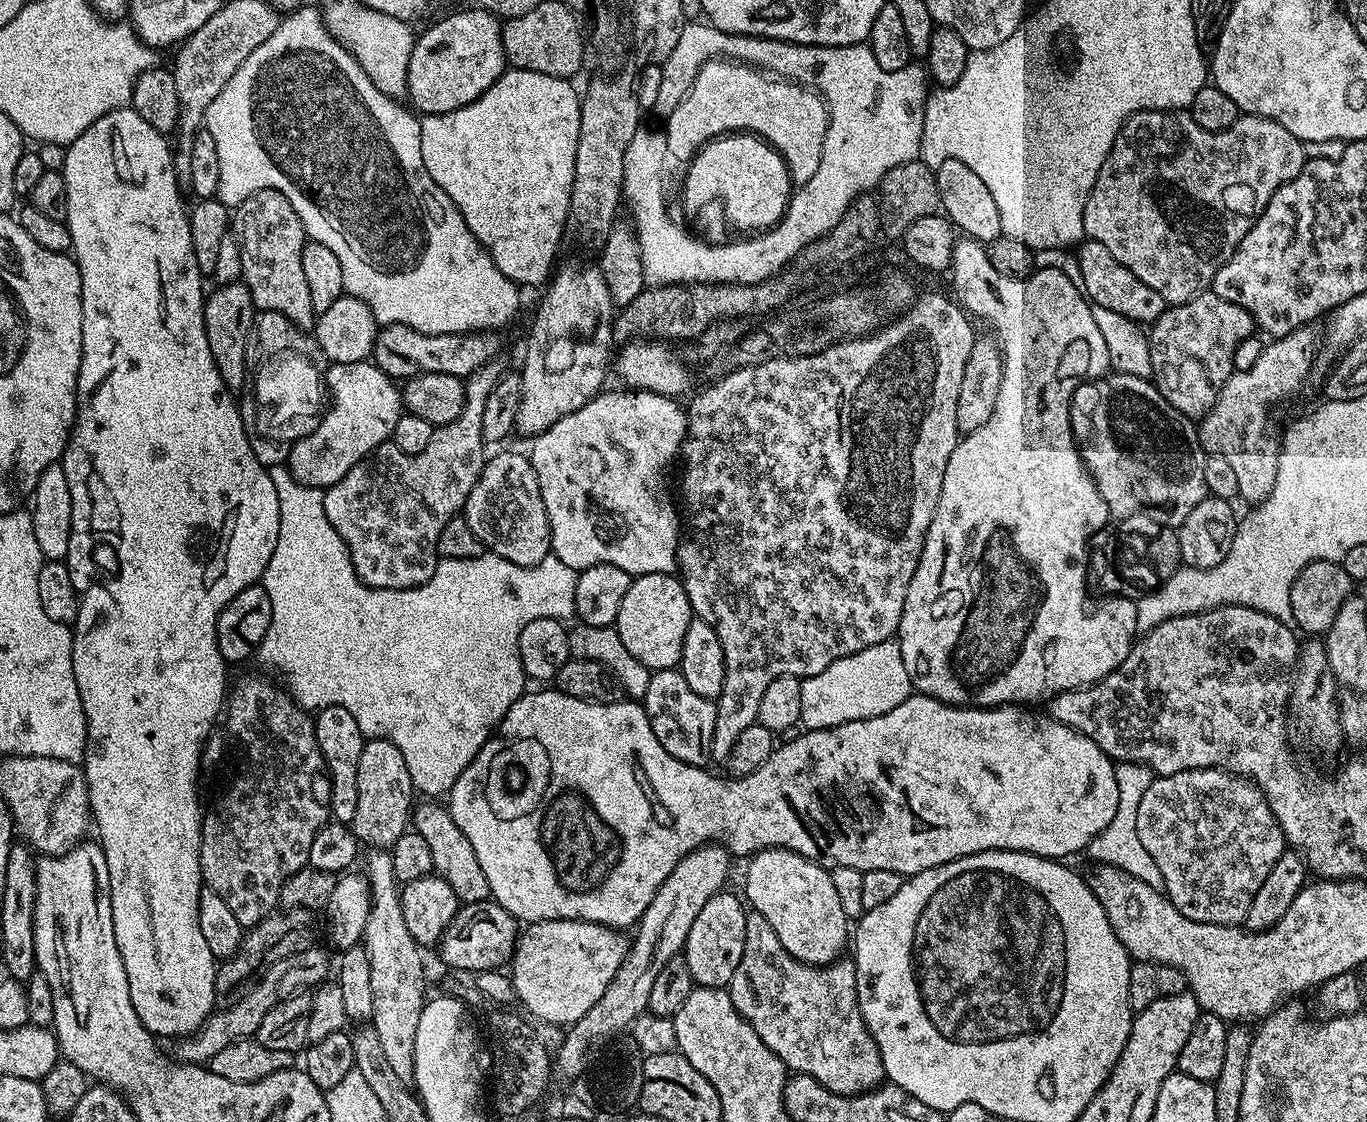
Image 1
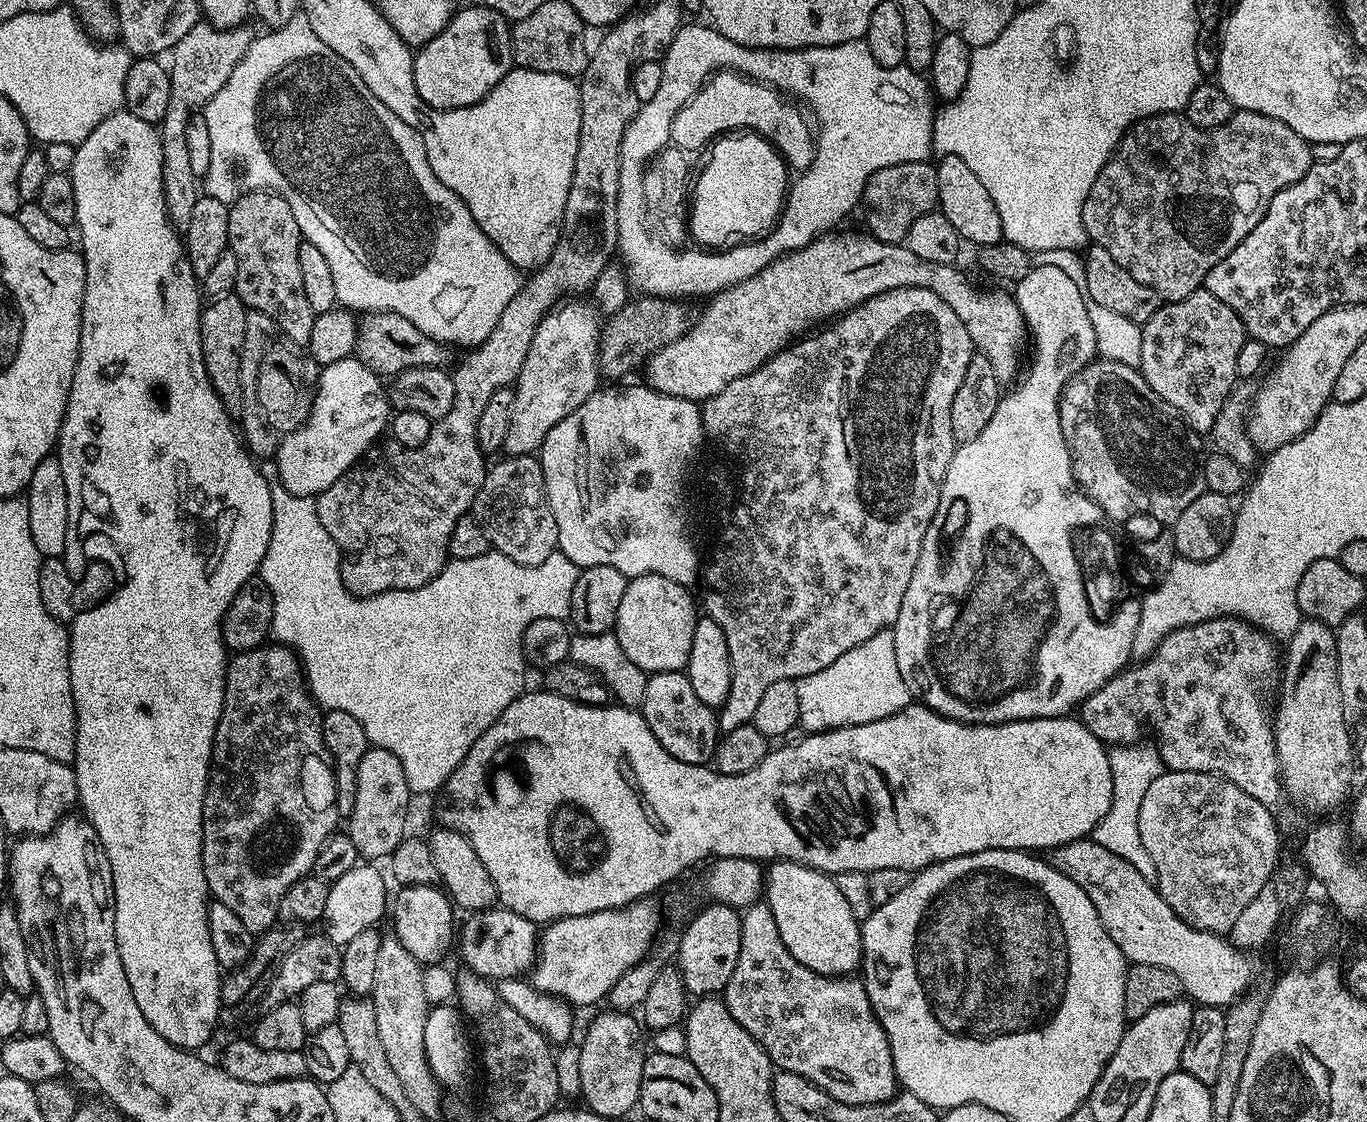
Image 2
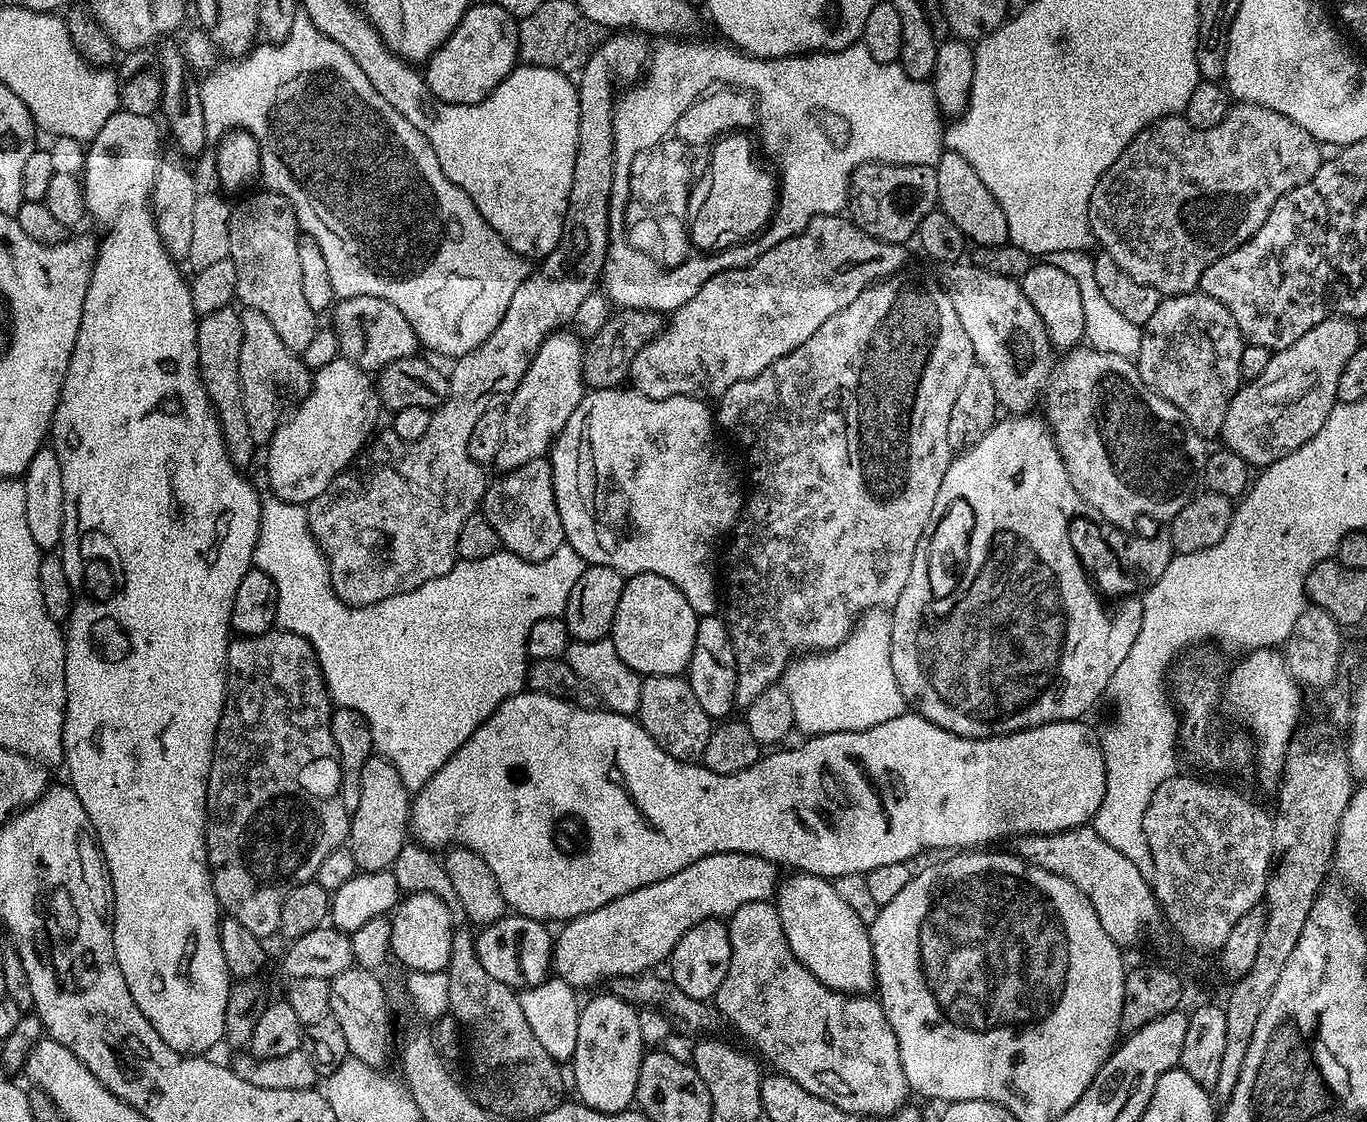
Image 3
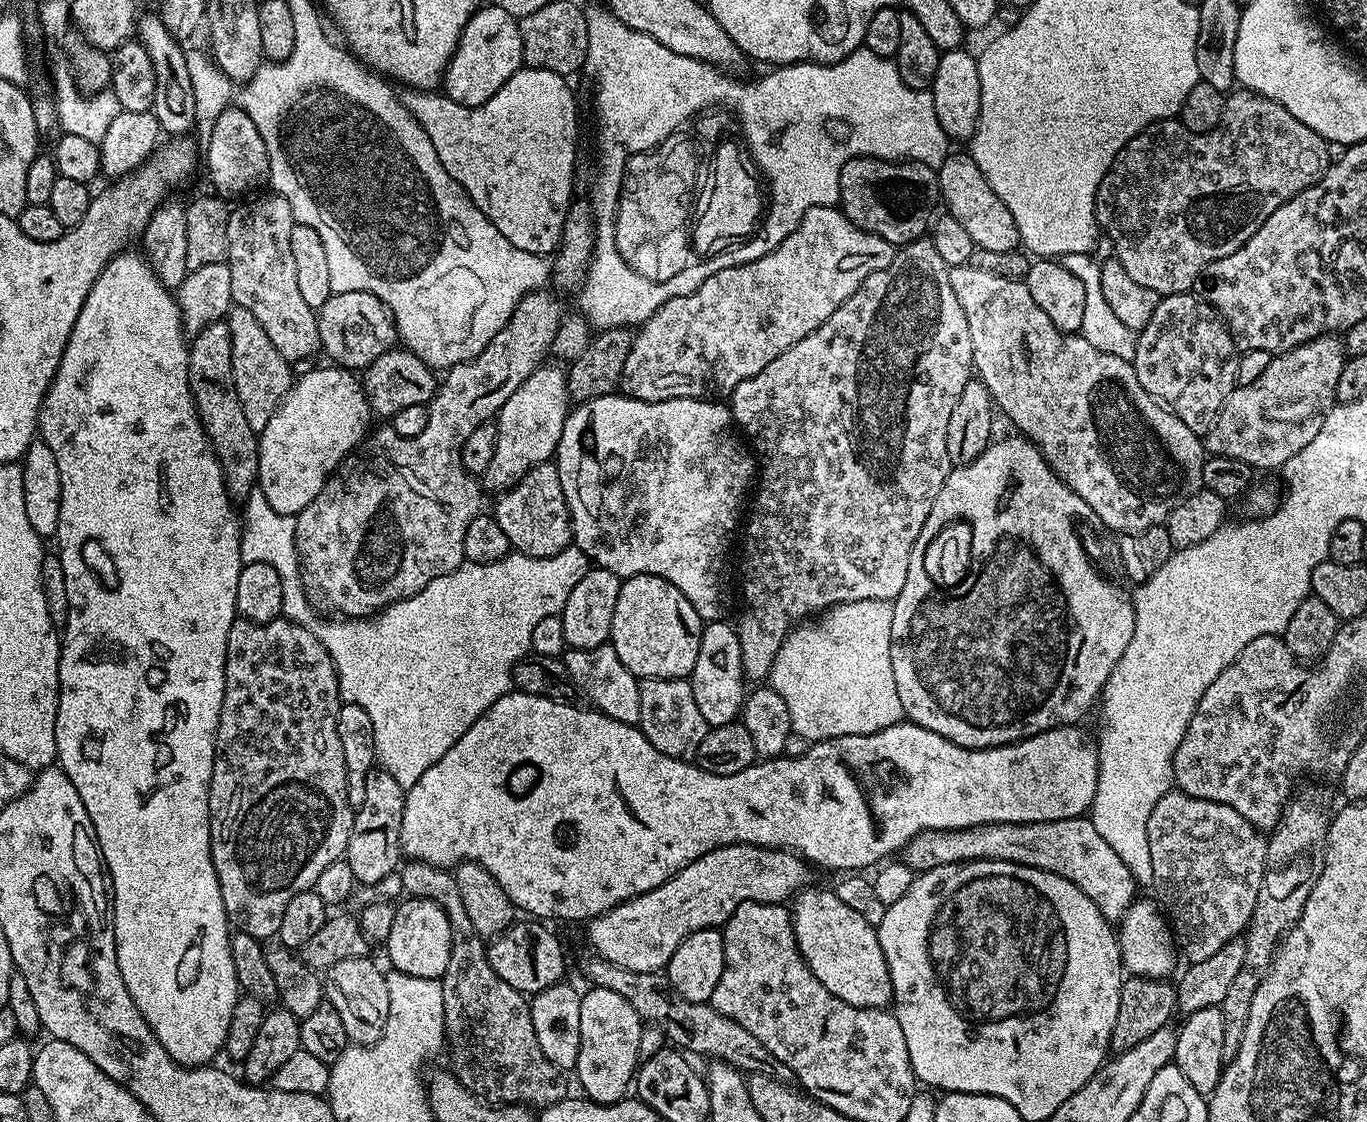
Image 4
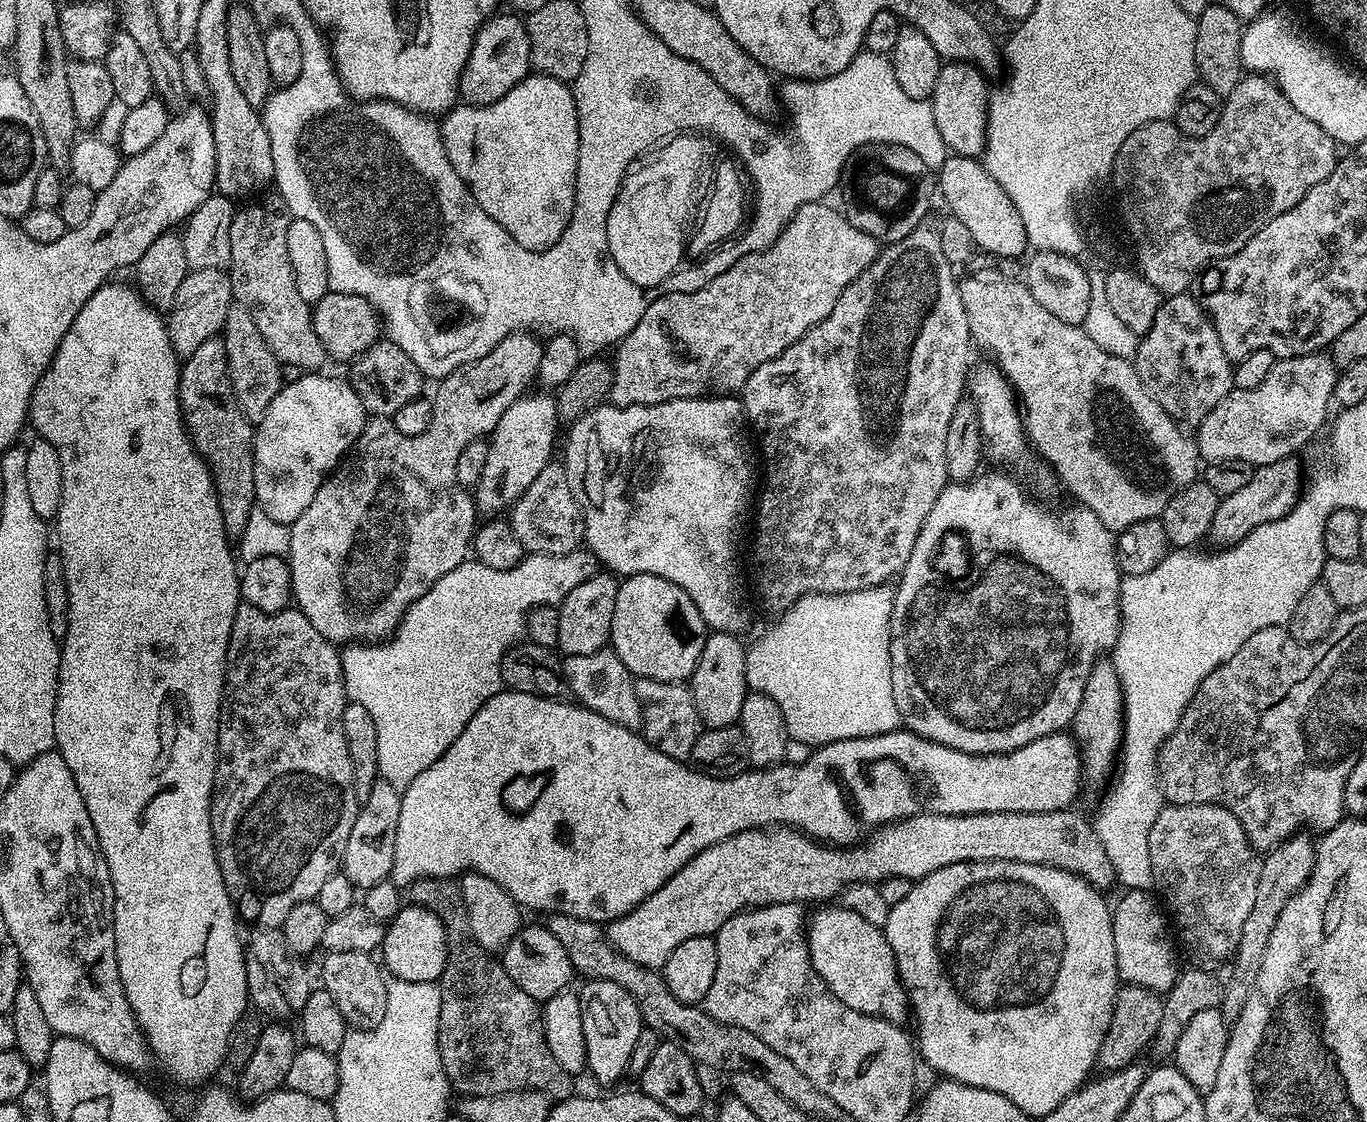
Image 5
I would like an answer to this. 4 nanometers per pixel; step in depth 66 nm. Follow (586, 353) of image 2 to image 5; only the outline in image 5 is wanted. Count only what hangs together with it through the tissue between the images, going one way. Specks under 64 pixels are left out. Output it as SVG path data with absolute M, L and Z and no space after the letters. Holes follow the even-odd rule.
M552 394L528 395L521 395L520 399L515 400L508 407L506 414L502 414L502 418L498 418L498 426L490 434L486 467L482 469L482 478L478 478L474 489L477 513L483 514L485 517L495 517L497 514L503 513L500 512L503 508L504 511L511 509L516 499L528 489L530 482L534 482L534 478L538 478L538 474L542 474L542 470L547 464L553 463L552 443L556 440L556 428L558 429L556 397Z

